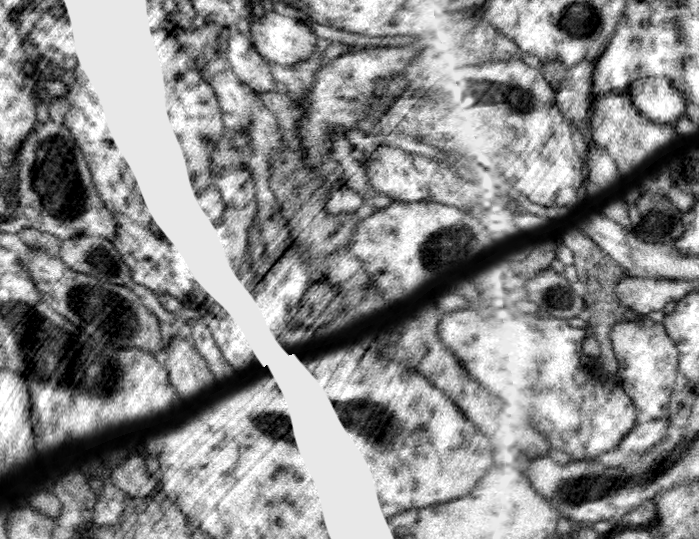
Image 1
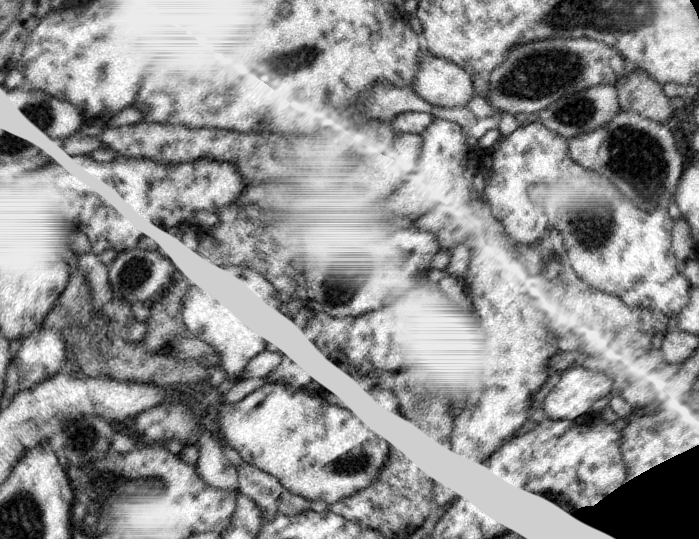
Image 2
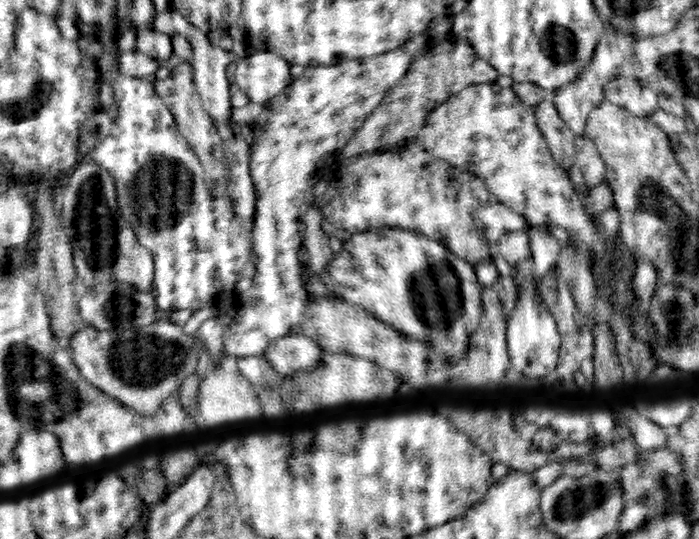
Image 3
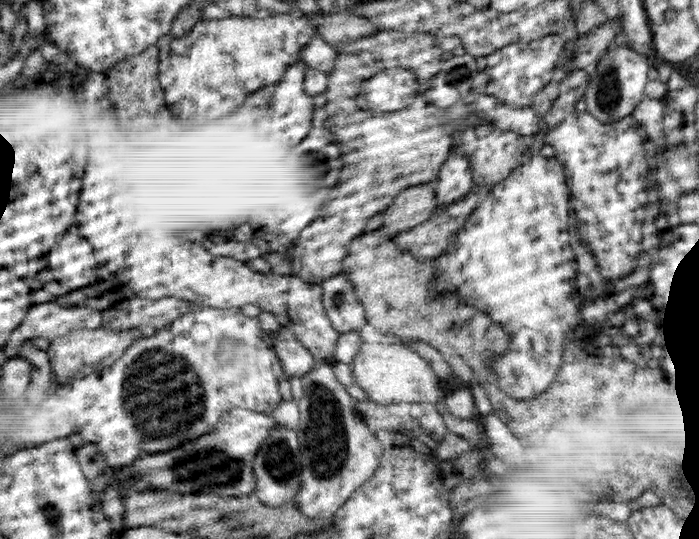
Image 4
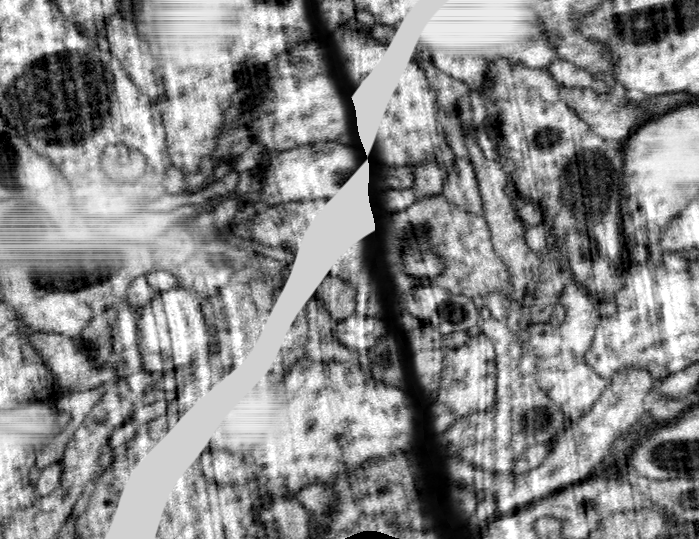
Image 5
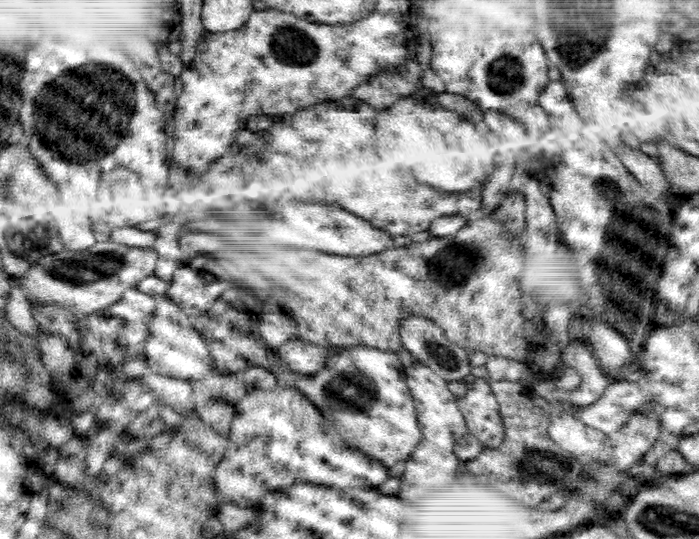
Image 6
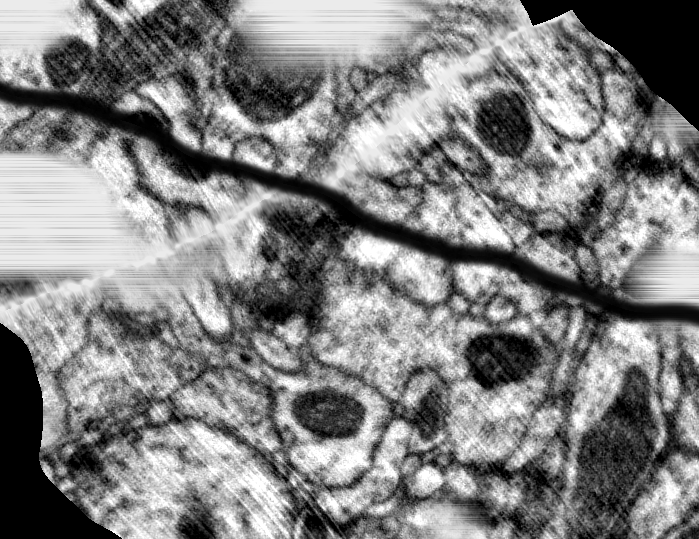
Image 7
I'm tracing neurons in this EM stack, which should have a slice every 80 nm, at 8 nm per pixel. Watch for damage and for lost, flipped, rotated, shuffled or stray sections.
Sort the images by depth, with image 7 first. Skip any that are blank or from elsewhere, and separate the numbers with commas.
7, 6, 5, 4, 3, 2, 1

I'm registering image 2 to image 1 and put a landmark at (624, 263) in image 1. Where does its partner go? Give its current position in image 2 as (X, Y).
(82, 385)

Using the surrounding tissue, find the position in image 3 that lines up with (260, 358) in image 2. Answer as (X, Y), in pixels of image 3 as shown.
(520, 253)

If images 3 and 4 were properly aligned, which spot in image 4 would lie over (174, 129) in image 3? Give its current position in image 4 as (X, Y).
(105, 367)

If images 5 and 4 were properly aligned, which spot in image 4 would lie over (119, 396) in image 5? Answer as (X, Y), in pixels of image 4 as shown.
(457, 422)

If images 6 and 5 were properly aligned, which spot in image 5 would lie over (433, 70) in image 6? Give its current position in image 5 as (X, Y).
(358, 3)

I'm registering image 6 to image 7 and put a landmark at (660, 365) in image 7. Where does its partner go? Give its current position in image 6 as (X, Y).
(617, 166)

